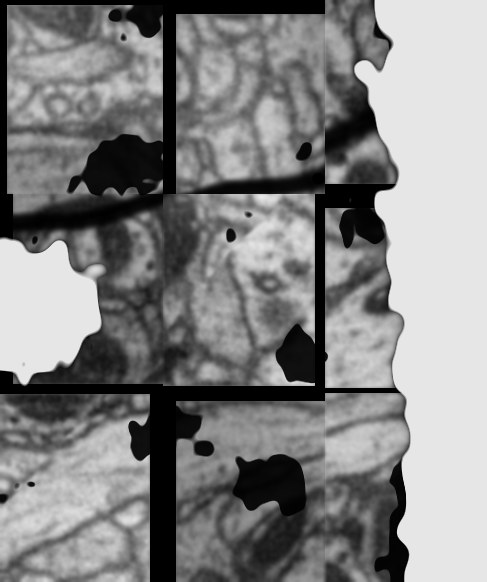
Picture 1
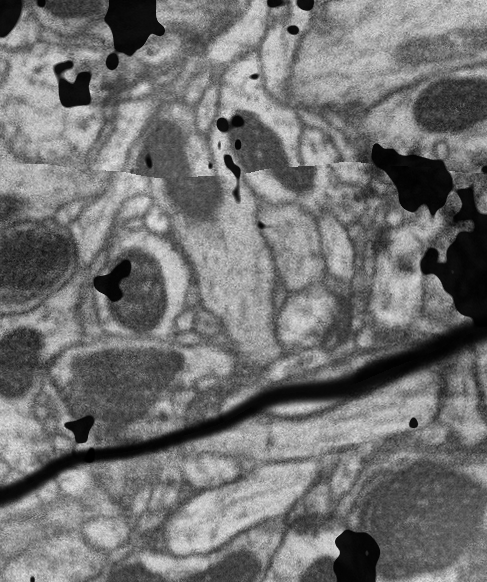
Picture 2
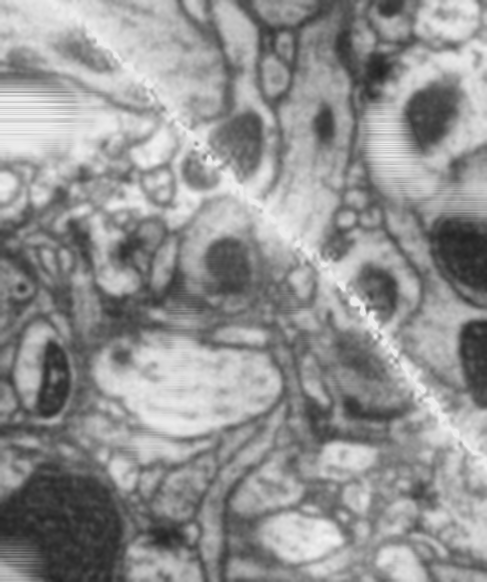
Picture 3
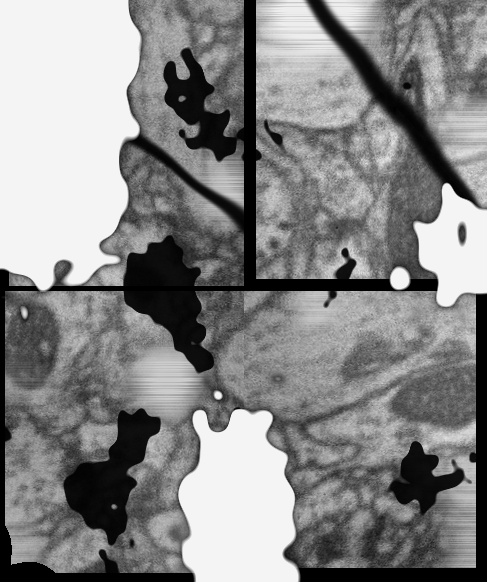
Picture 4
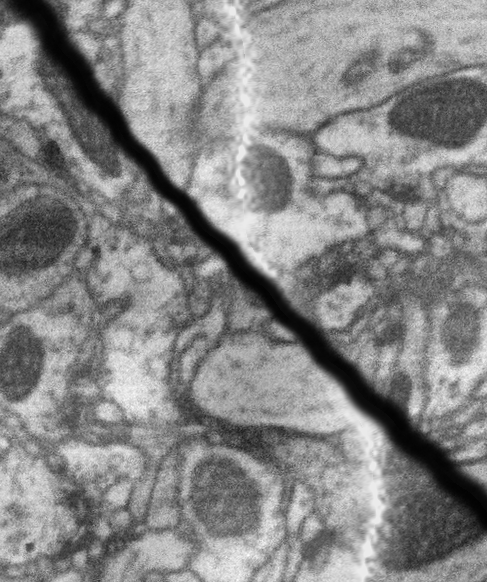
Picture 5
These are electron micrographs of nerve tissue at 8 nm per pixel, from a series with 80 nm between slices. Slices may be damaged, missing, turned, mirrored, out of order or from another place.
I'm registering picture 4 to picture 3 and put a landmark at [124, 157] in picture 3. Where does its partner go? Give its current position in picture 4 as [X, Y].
[339, 454]

